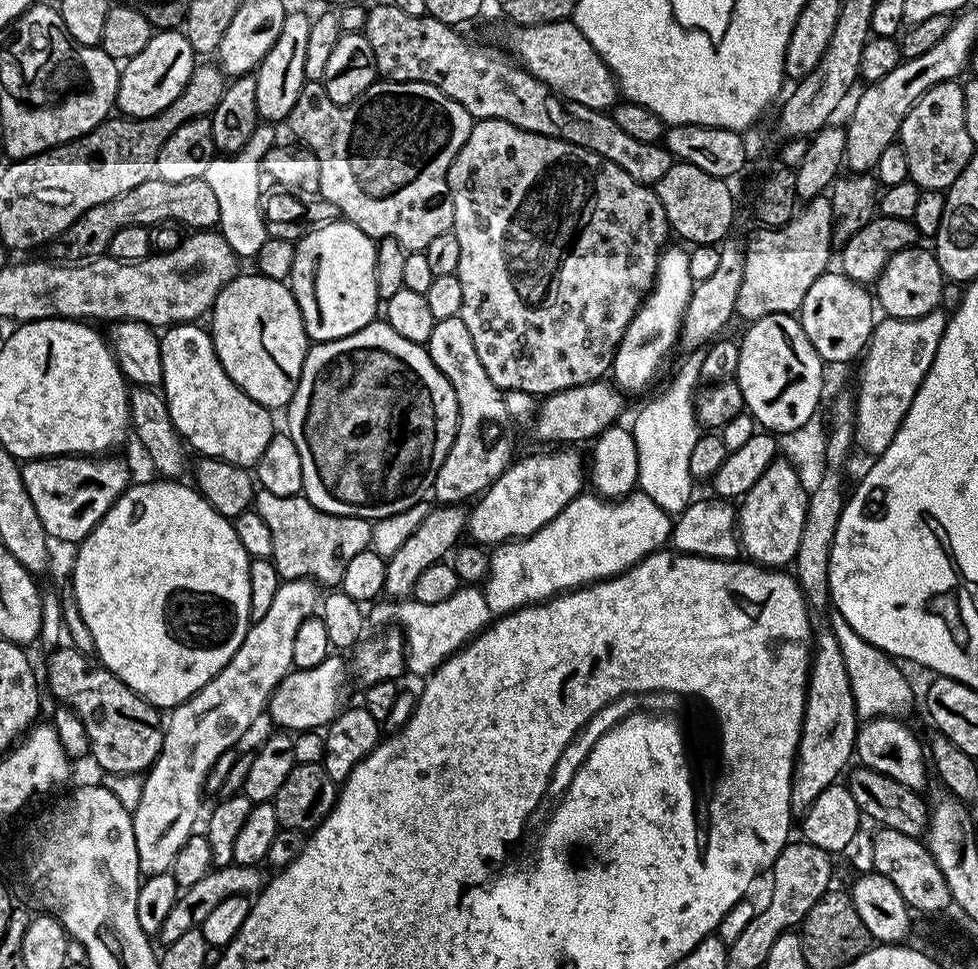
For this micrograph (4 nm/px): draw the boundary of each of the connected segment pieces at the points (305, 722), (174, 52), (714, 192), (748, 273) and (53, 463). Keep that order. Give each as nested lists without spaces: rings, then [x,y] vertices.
[[[330,654],[318,666],[313,668],[296,668],[272,691],[268,699],[267,715],[272,715],[275,727],[297,734],[323,729],[342,710],[344,687],[348,684],[350,668],[339,660],[339,655]]]
[[[157,31],[146,46],[146,50],[142,50],[142,54],[134,54],[134,58],[130,58],[121,67],[116,108],[123,115],[138,120],[150,118],[154,114],[166,110],[166,106],[170,106],[170,102],[174,102],[174,98],[178,98],[178,94],[182,94],[197,63],[198,53],[192,49],[183,31]]]
[[[673,162],[670,170],[662,174],[662,178],[654,186],[658,202],[662,202],[662,210],[666,210],[669,229],[676,232],[684,240],[689,240],[689,245],[719,245],[729,235],[732,228],[732,219],[736,216],[736,204],[732,201],[732,192],[728,189],[729,181],[720,179],[714,174],[706,174],[698,166],[683,162]]]
[[[827,195],[816,196],[814,199],[807,201],[797,211],[796,215],[792,217],[790,222],[786,222],[780,228],[765,228],[763,226],[757,227],[757,232],[753,234],[749,240],[746,240],[744,244],[744,265],[742,266],[742,286],[738,286],[738,302],[736,303],[736,316],[739,319],[744,319],[744,322],[751,322],[757,320],[758,318],[766,318],[770,314],[796,314],[799,313],[802,302],[806,298],[806,290],[810,290],[810,286],[814,286],[814,282],[819,278],[819,276],[829,271],[830,264],[828,264],[828,259],[833,259],[834,245],[832,242],[832,202]]]
[[[116,454],[97,456],[41,456],[21,467],[25,491],[38,512],[49,537],[79,542],[98,526],[98,522],[114,506],[114,502],[130,487],[128,464]]]

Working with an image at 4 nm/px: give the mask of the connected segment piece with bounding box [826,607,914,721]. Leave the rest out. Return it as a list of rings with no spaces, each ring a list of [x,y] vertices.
[[[829,607],[826,620],[828,627],[838,638],[838,644],[842,650],[857,717],[865,721],[878,716],[894,716],[900,714],[902,710],[910,711],[914,706],[914,692],[907,678],[898,668],[900,666],[892,661],[887,653],[861,638],[837,608]]]

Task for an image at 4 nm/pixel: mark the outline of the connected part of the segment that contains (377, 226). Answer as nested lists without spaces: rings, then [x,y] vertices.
[[[380,78],[377,79],[375,84],[369,86],[352,104],[330,102],[323,83],[305,83],[303,90],[298,94],[298,102],[294,102],[294,110],[290,110],[286,127],[305,144],[301,145],[307,151],[312,152],[318,158],[318,163],[321,166],[319,195],[326,202],[334,202],[334,206],[338,206],[343,219],[348,220],[354,226],[358,226],[358,230],[362,230],[365,234],[371,236],[373,240],[379,242],[384,239],[396,239],[404,248],[404,251],[410,253],[423,252],[426,246],[430,246],[430,241],[433,238],[438,238],[438,234],[446,234],[452,231],[454,202],[452,201],[452,193],[448,191],[448,171],[458,154],[458,150],[462,150],[473,123],[474,117],[458,102],[454,102],[454,98],[442,94],[437,88],[430,86],[426,82],[398,82],[397,80]]]

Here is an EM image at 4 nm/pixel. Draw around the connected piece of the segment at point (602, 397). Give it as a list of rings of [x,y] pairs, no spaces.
[[[607,379],[586,382],[558,390],[539,401],[534,417],[534,429],[540,440],[557,440],[560,446],[576,446],[579,440],[595,441],[605,430],[613,427],[624,412],[625,393]]]

